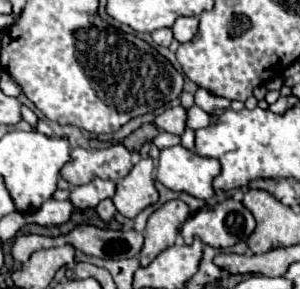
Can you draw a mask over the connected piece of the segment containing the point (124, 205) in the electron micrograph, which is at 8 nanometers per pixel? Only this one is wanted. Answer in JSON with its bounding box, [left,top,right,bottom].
[112,157,158,219]

